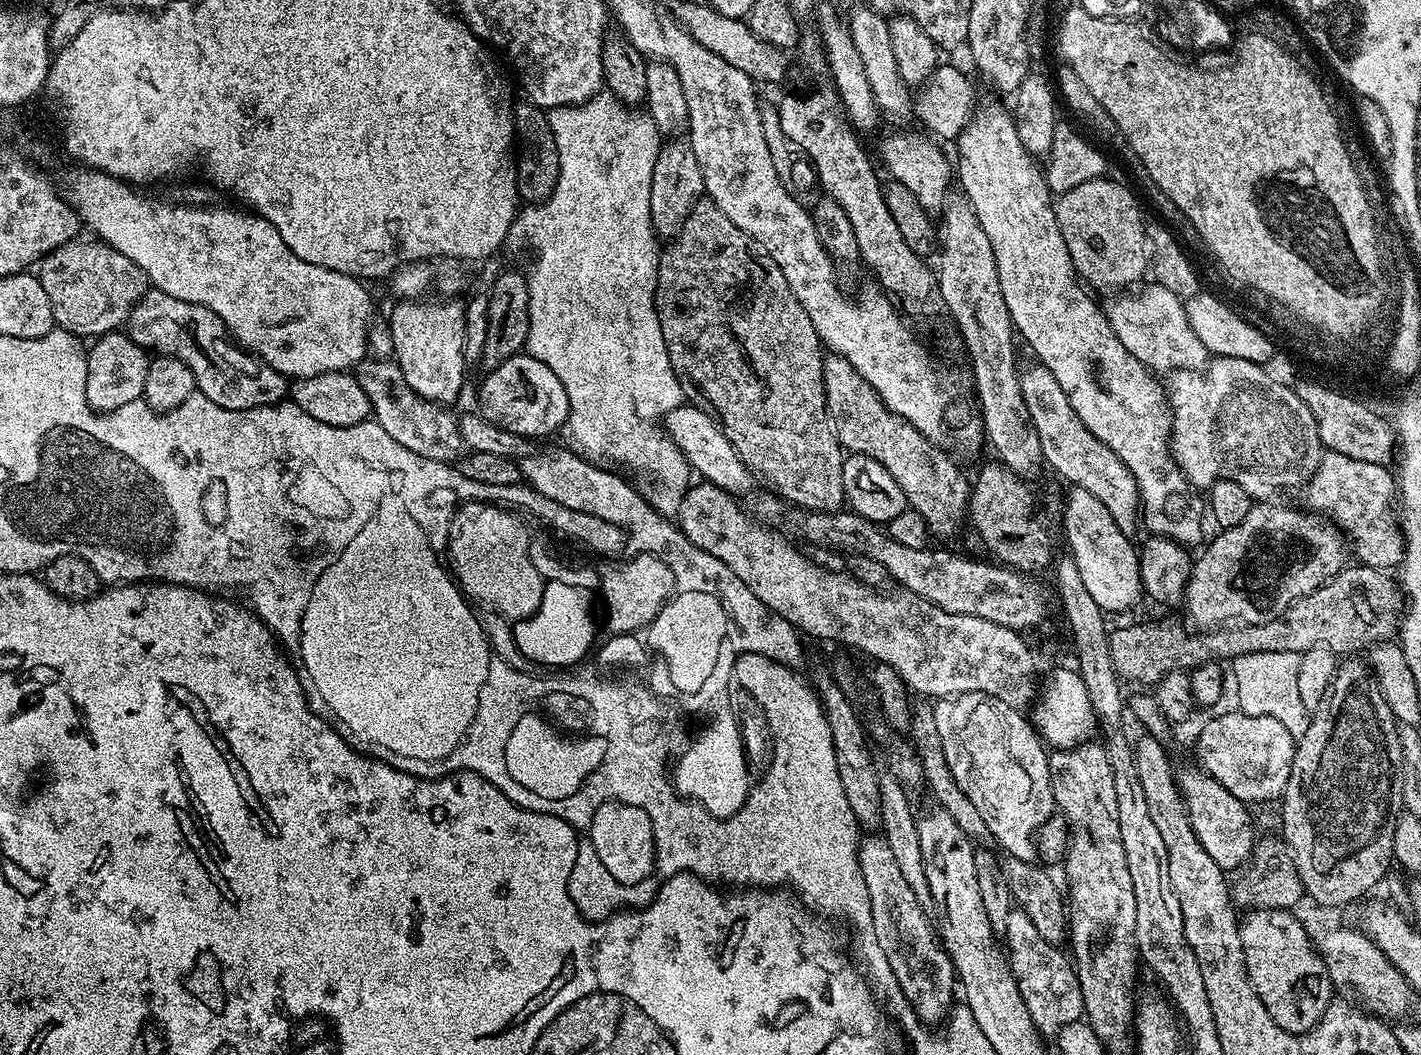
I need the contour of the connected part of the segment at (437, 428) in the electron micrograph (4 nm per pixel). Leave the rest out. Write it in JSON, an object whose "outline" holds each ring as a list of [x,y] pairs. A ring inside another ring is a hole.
{"outline":[[[365,358],[356,365],[354,375],[362,390],[366,390],[366,398],[370,398],[372,416],[376,423],[382,426],[382,430],[390,434],[390,438],[394,438],[396,442],[406,446],[408,450],[414,450],[414,454],[427,460],[447,464],[461,459],[465,446],[459,433],[457,413],[435,404],[433,400],[423,400],[408,385],[395,359]]]}

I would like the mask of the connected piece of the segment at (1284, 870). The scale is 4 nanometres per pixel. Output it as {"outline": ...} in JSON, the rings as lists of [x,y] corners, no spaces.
{"outline":[[[1262,835],[1255,841],[1250,860],[1234,870],[1227,871],[1229,897],[1237,908],[1286,908],[1295,909],[1295,905],[1305,897],[1297,867],[1294,866],[1292,854],[1286,843],[1279,836]]]}

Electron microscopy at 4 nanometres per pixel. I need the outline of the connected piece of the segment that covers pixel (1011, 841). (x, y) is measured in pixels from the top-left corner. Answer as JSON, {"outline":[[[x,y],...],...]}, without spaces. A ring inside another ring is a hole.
{"outline":[[[985,692],[940,698],[934,705],[950,774],[962,793],[974,802],[986,824],[987,835],[993,836],[1007,855],[1035,861],[1037,835],[1040,827],[1053,819],[1056,803],[1048,765],[1050,752],[1032,727],[1031,719],[1021,709],[1006,706],[1006,702]],[[1011,760],[1012,784],[1000,784],[1000,763],[1008,764]]]}

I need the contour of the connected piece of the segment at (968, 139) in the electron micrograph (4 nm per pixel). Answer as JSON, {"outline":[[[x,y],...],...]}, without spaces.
{"outline":[[[988,104],[984,108],[984,112],[983,108],[973,112],[967,126],[961,130],[960,135],[954,140],[954,145],[956,145],[957,154],[960,155],[960,164],[958,160],[959,191],[972,204],[973,212],[977,215],[983,233],[990,238],[994,261],[997,262],[1002,295],[1012,319],[1012,327],[1018,333],[1019,339],[1024,339],[1032,347],[1033,354],[1036,355],[1033,357],[1043,364],[1046,370],[1050,370],[1050,374],[1054,374],[1054,378],[1058,378],[1058,386],[1062,386],[1062,390],[1066,390],[1066,398],[1070,398],[1070,406],[1074,410],[1074,414],[1078,414],[1082,426],[1086,426],[1086,430],[1090,430],[1090,434],[1094,434],[1094,438],[1098,438],[1098,442],[1110,446],[1110,450],[1114,450],[1114,454],[1118,454],[1118,458],[1122,458],[1122,462],[1128,467],[1130,474],[1134,474],[1136,485],[1140,491],[1139,507],[1142,509],[1143,527],[1145,524],[1152,536],[1162,536],[1166,540],[1175,540],[1177,544],[1185,546],[1193,546],[1192,544],[1198,543],[1200,539],[1203,541],[1205,539],[1204,516],[1206,520],[1206,504],[1201,493],[1192,487],[1192,483],[1184,477],[1182,470],[1176,465],[1176,460],[1172,457],[1172,411],[1168,409],[1165,387],[1161,384],[1161,381],[1160,384],[1156,381],[1159,379],[1149,369],[1145,368],[1142,362],[1138,362],[1138,358],[1134,358],[1134,354],[1130,354],[1130,350],[1126,350],[1126,346],[1122,346],[1122,342],[1118,342],[1118,334],[1114,334],[1110,322],[1104,317],[1103,307],[1092,301],[1093,293],[1085,287],[1080,277],[1077,276],[1076,267],[1070,258],[1070,250],[1066,250],[1066,238],[1062,238],[1062,230],[1058,226],[1054,194],[1048,188],[1047,175],[1042,171],[1041,165],[1040,168],[1036,165],[1039,164],[1037,157],[1031,156],[1026,150],[1026,146],[1022,144],[1022,138],[1018,138],[1013,113],[1009,109],[1007,112],[1000,104]]]}

